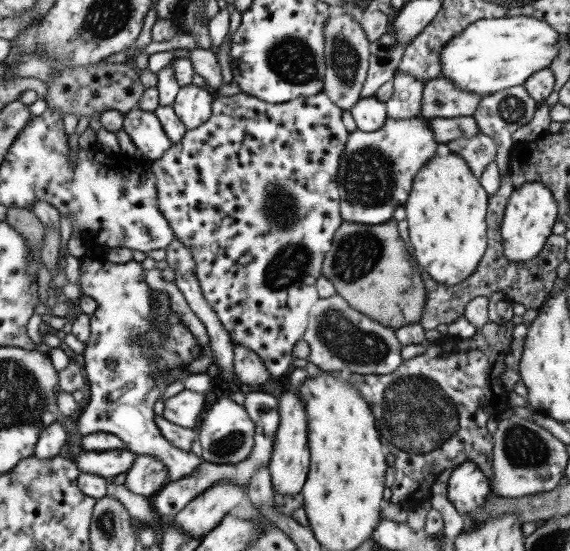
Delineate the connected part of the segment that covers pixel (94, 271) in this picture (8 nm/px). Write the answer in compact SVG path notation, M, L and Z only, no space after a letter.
M86 255L78 261L80 294L92 315L89 319L90 335L81 354L90 395L81 404L76 431L82 436L98 431L116 435L135 455L160 459L166 467L168 481L182 479L192 473L202 459L170 445L154 424L153 405L161 395L161 387L153 382L152 370L190 363L202 355L202 347L174 314L167 318L169 329L164 332L160 345L154 345L150 353L146 347L138 347L136 336L151 331L151 321L155 317L151 307L153 294L144 281L141 263L133 260L122 264L109 263L105 258Z

